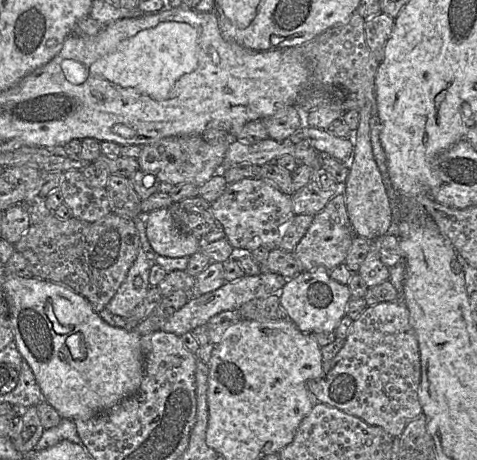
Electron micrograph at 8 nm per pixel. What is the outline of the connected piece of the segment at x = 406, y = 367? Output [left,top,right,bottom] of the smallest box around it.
[307,301,422,438]

